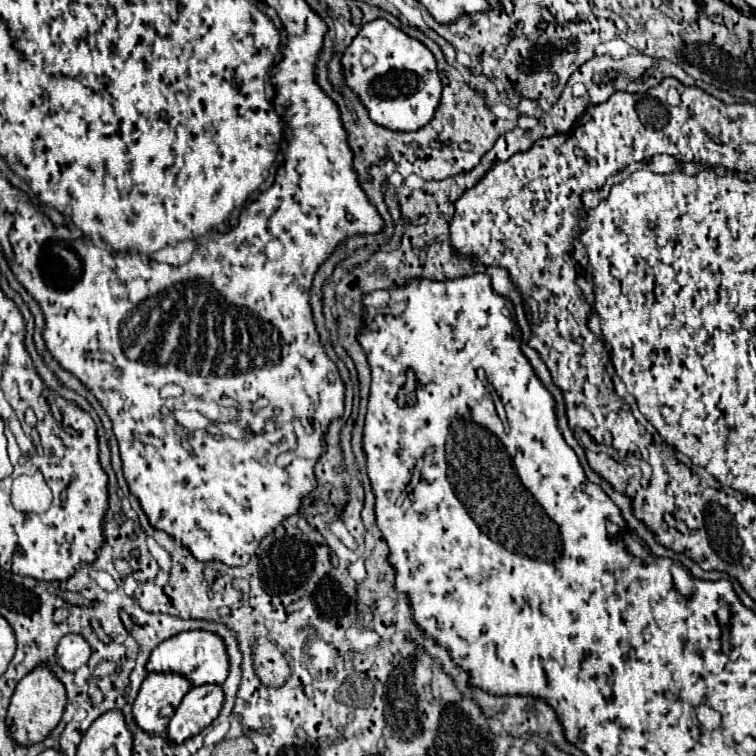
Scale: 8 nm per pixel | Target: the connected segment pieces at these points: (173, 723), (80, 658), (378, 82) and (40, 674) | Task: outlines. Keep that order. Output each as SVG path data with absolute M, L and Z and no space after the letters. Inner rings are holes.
M201 685L191 689L175 715L169 721L165 739L173 745L183 745L183 741L195 737L213 723L223 705L223 689L219 685Z
M65 635L59 645L57 645L57 663L65 669L65 671L77 671L79 667L83 667L89 661L91 649L87 645L87 641L81 635Z
M375 19L361 27L341 57L341 69L347 87L359 97L369 117L391 131L417 131L433 119L439 107L441 81L433 53L421 41L405 35L385 19ZM365 53L375 57L375 63L369 67L361 63Z
M45 665L33 669L29 675L25 675L13 693L13 699L11 699L7 717L5 717L9 735L13 737L13 741L17 745L35 745L35 743L47 739L63 715L65 699L67 697L65 697L63 683L57 681L55 675Z

